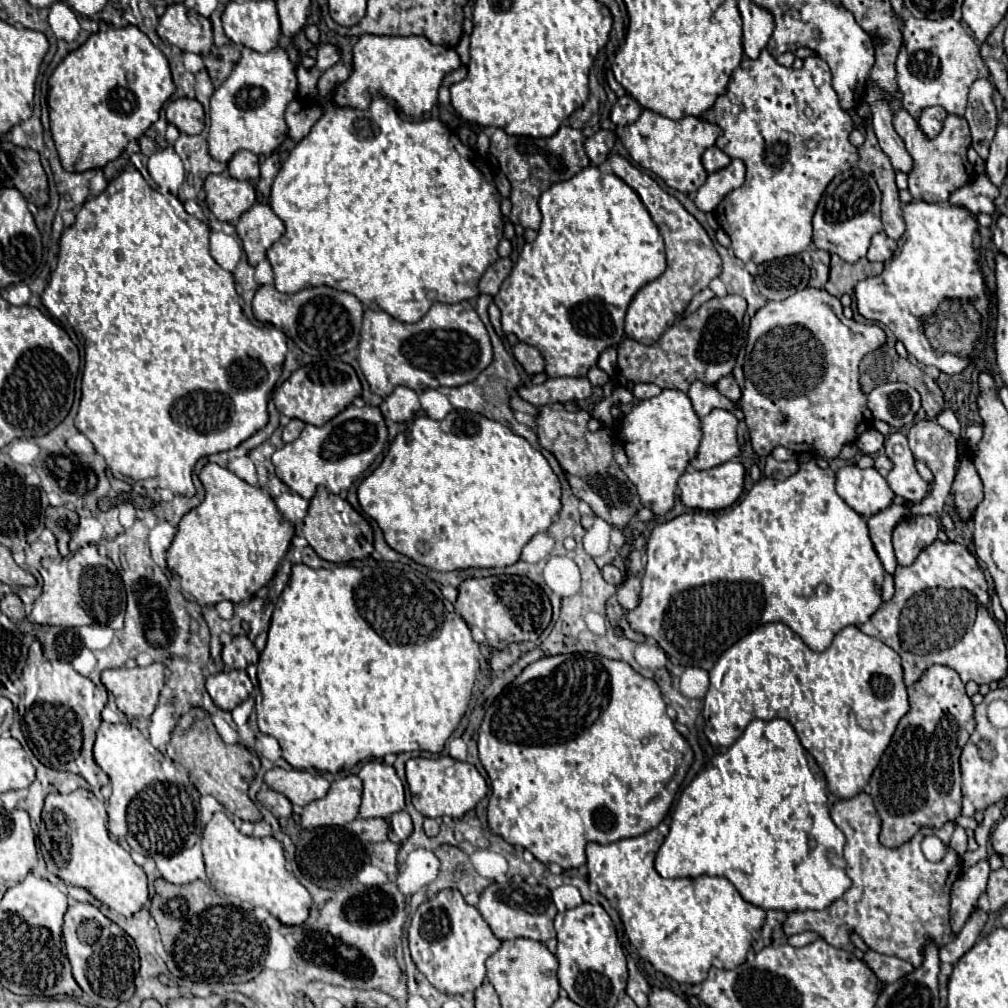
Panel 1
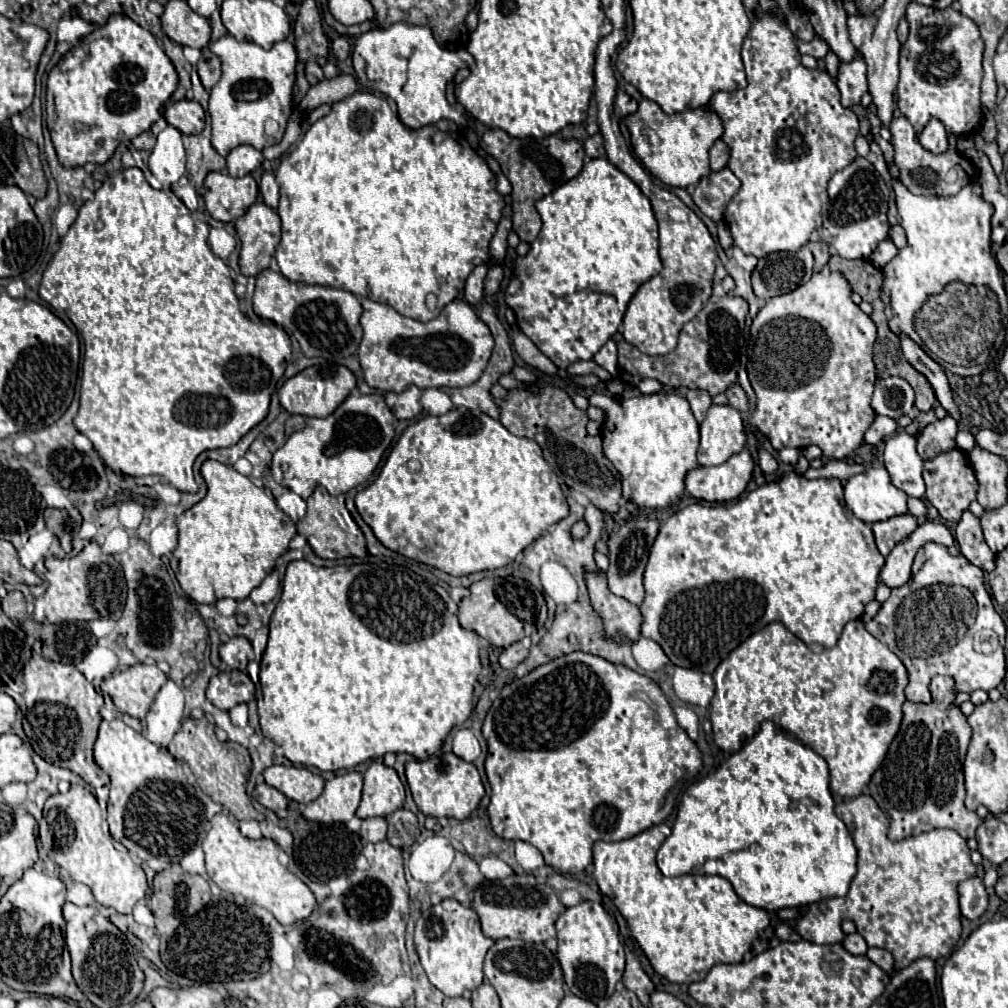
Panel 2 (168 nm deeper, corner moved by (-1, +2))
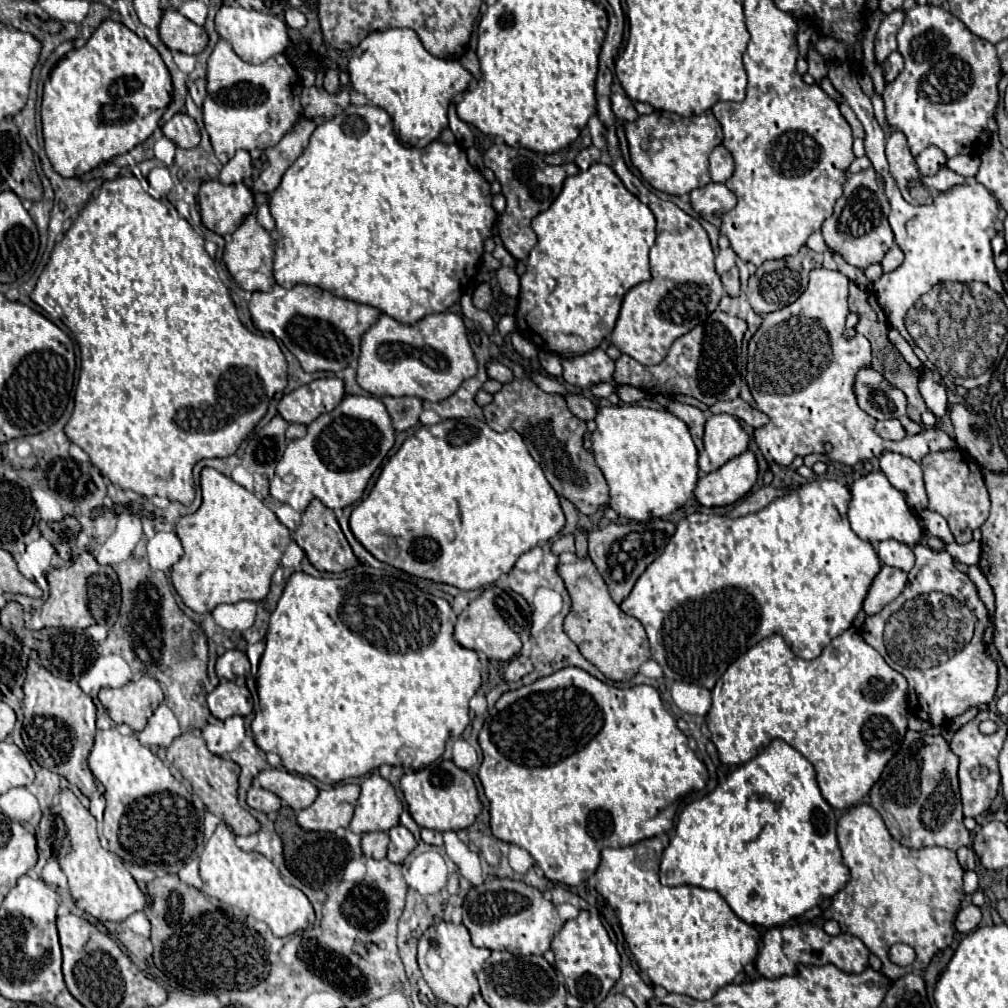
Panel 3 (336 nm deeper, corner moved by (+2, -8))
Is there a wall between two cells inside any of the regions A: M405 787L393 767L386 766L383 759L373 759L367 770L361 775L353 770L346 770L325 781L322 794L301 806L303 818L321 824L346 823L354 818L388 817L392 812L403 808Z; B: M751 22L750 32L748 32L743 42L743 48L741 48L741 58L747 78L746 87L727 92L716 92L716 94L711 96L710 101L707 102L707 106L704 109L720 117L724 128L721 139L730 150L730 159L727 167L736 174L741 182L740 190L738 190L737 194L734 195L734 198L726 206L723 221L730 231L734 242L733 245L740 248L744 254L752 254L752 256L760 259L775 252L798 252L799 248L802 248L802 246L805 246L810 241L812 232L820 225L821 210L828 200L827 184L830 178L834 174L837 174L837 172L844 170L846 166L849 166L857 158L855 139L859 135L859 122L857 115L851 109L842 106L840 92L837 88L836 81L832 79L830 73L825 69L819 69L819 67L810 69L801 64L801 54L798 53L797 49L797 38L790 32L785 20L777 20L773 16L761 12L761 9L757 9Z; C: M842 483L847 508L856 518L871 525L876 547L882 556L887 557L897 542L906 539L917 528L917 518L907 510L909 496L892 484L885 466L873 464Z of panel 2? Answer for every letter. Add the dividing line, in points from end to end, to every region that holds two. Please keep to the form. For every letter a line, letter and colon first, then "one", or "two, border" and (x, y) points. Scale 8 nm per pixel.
A: two, border (363, 775), (360, 801), (355, 809), (356, 814)
B: one
C: two, border (907, 512), (892, 515), (886, 519), (879, 519), (870, 524)

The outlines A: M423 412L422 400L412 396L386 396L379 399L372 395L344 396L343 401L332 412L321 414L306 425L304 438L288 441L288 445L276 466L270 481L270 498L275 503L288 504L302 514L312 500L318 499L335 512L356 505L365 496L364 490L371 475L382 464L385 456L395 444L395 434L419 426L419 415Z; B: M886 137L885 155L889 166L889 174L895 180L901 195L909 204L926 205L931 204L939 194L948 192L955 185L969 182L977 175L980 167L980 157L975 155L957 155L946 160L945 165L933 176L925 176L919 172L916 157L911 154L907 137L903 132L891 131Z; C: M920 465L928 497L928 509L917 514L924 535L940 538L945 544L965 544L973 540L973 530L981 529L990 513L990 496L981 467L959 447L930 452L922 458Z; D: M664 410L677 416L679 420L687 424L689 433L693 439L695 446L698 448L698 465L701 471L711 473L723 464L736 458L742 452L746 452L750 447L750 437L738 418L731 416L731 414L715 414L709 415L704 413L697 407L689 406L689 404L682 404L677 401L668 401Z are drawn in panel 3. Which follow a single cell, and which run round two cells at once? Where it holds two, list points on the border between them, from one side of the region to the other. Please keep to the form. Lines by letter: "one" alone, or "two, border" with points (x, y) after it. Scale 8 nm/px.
A: two, border (382, 399), (381, 401), (388, 413), (392, 427), (396, 432)
B: two, border (944, 166), (958, 173), (967, 181)
C: two, border (928, 509), (933, 509), (946, 521), (956, 541)
D: two, border (707, 415), (703, 427), (703, 446), (699, 452)

